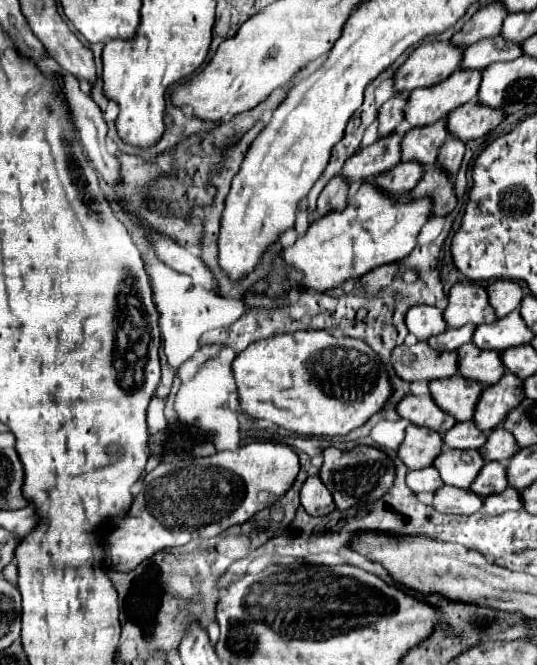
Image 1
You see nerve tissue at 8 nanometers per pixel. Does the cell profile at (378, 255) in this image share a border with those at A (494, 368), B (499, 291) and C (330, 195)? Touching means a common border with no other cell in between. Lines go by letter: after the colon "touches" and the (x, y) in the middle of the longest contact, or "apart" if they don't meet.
A: apart
B: apart
C: touches (335, 209)

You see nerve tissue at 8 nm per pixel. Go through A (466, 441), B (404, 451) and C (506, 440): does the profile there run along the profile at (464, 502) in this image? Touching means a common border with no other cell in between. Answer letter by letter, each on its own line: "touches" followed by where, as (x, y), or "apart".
A: apart
B: apart
C: apart

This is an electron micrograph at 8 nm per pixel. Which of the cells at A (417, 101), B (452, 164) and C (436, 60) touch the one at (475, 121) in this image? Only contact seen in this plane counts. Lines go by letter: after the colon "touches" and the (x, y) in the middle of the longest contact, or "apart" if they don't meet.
A: touches (460, 104)
B: touches (457, 138)
C: apart

